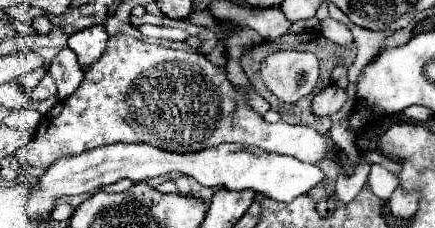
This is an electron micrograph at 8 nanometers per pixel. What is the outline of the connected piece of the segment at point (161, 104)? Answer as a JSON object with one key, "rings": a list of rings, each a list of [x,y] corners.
{"rings":[[[122,32],[110,36],[106,52],[84,76],[78,90],[42,116],[36,130],[36,140],[30,140],[26,146],[22,146],[16,152],[16,158],[20,172],[36,178],[42,176],[58,158],[78,156],[86,150],[114,142],[144,142],[170,152],[198,152],[222,142],[236,142],[242,146],[256,146],[270,154],[292,156],[310,164],[332,154],[332,148],[328,148],[324,138],[310,126],[268,124],[264,116],[250,108],[246,90],[228,80],[226,66],[216,66],[204,52],[172,50],[160,44],[136,40]]]}

